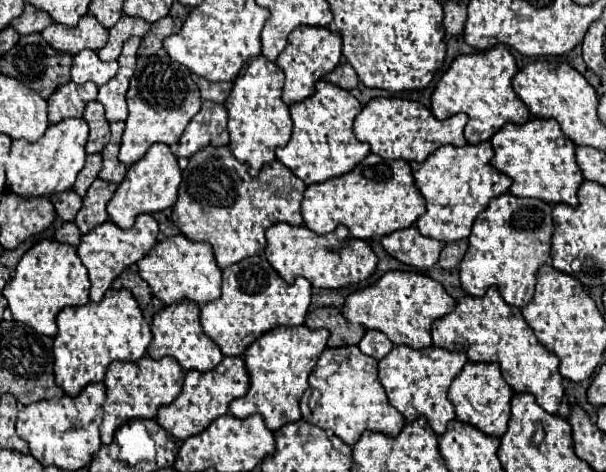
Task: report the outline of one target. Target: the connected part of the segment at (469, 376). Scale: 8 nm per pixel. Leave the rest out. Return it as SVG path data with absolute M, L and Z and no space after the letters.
M469 361L449 387L449 401L455 407L457 419L477 427L479 431L491 437L503 437L503 433L507 431L507 421L511 415L511 407L509 407L511 397L513 397L513 391L507 385L507 381L501 377L497 363L471 363Z

